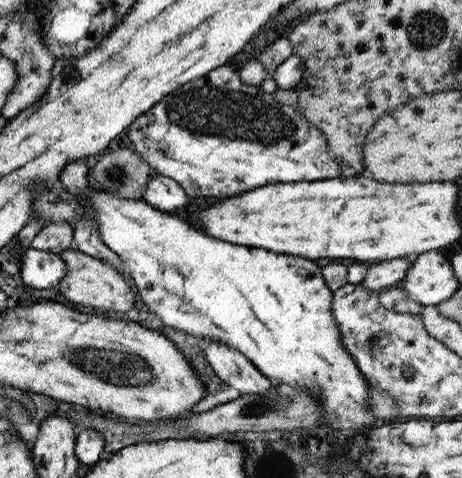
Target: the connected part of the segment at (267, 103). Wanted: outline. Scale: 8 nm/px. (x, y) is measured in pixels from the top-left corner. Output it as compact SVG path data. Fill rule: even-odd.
M219 66L210 70L203 76L182 84L168 92L159 102L156 102L147 112L140 114L133 123L127 127L127 138L135 146L137 153L155 172L167 178L174 180L191 200L200 199L201 197L223 197L239 194L244 190L253 190L258 186L271 185L279 182L313 182L319 179L337 178L346 176L344 166L336 161L327 152L327 144L323 134L319 132L311 123L308 123L292 106L279 103L273 99L273 96L266 93L258 86L249 86L243 84L238 77L238 73L227 66Z

